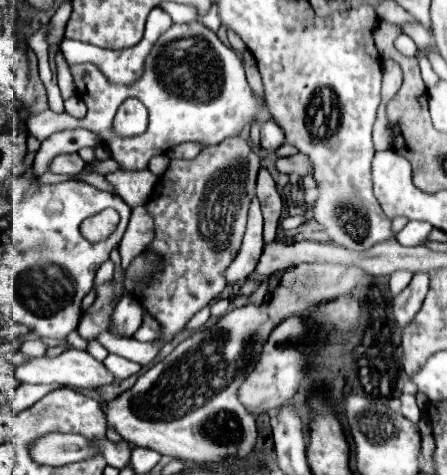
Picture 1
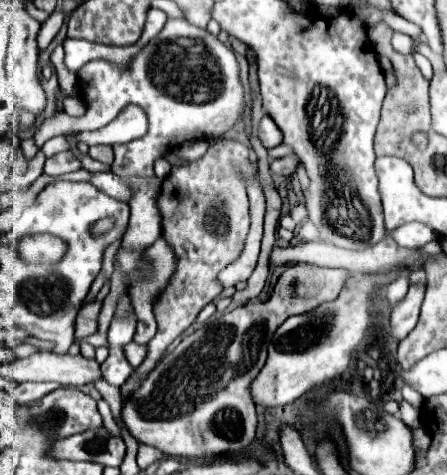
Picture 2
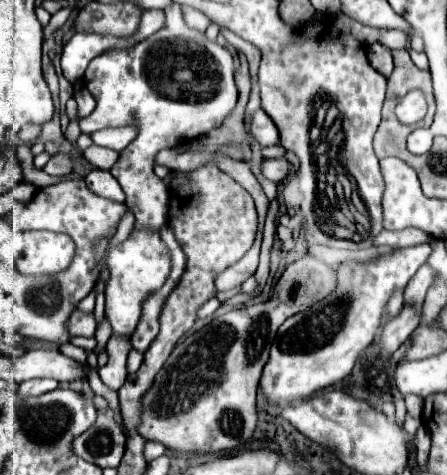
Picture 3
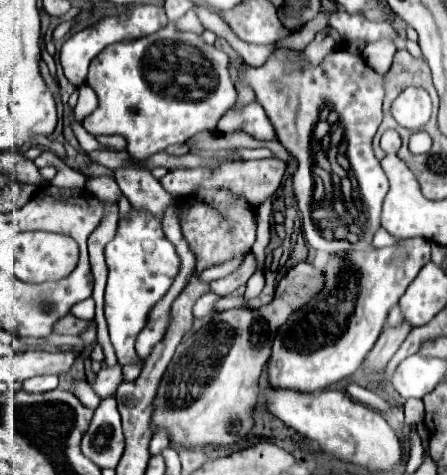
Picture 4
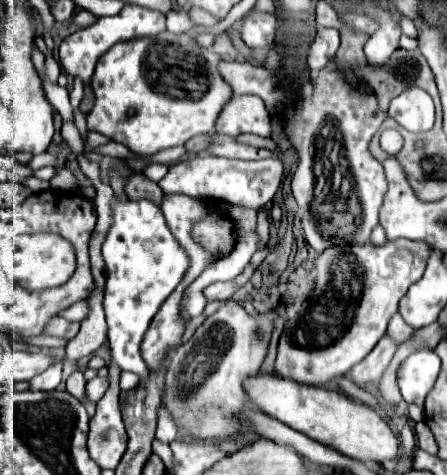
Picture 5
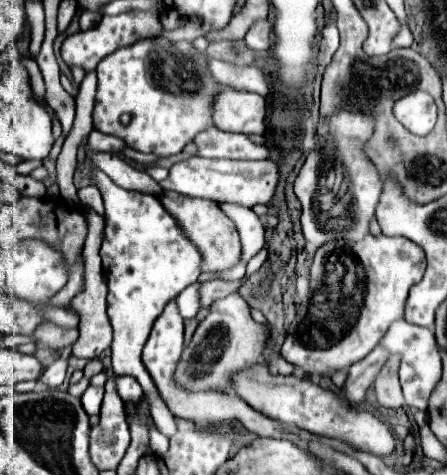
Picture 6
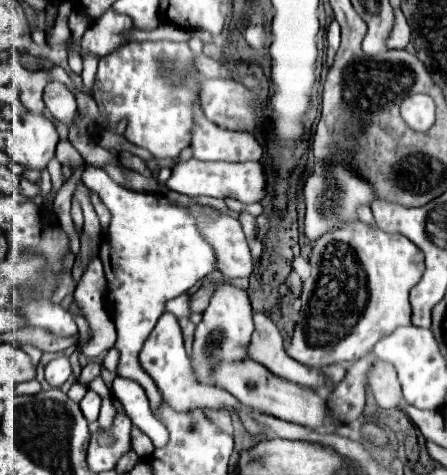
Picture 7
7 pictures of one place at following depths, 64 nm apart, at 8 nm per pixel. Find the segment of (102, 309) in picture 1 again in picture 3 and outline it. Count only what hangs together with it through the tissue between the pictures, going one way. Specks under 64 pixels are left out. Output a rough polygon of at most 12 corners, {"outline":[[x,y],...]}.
{"outline":[[72,312],[68,330],[72,336],[94,336],[94,314]]}

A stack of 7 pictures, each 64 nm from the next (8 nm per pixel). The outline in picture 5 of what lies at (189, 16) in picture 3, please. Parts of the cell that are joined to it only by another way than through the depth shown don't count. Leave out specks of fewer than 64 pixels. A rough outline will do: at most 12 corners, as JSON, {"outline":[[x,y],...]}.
{"outline":[[168,14],[168,30],[190,32],[196,22],[190,14]]}

